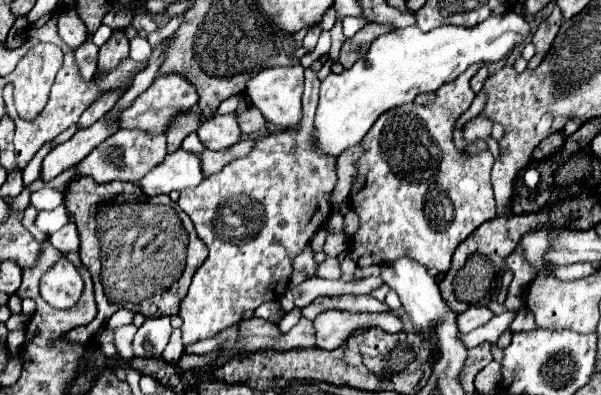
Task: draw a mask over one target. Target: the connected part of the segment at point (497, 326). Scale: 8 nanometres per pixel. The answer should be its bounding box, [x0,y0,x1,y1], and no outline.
[460,311,514,349]

